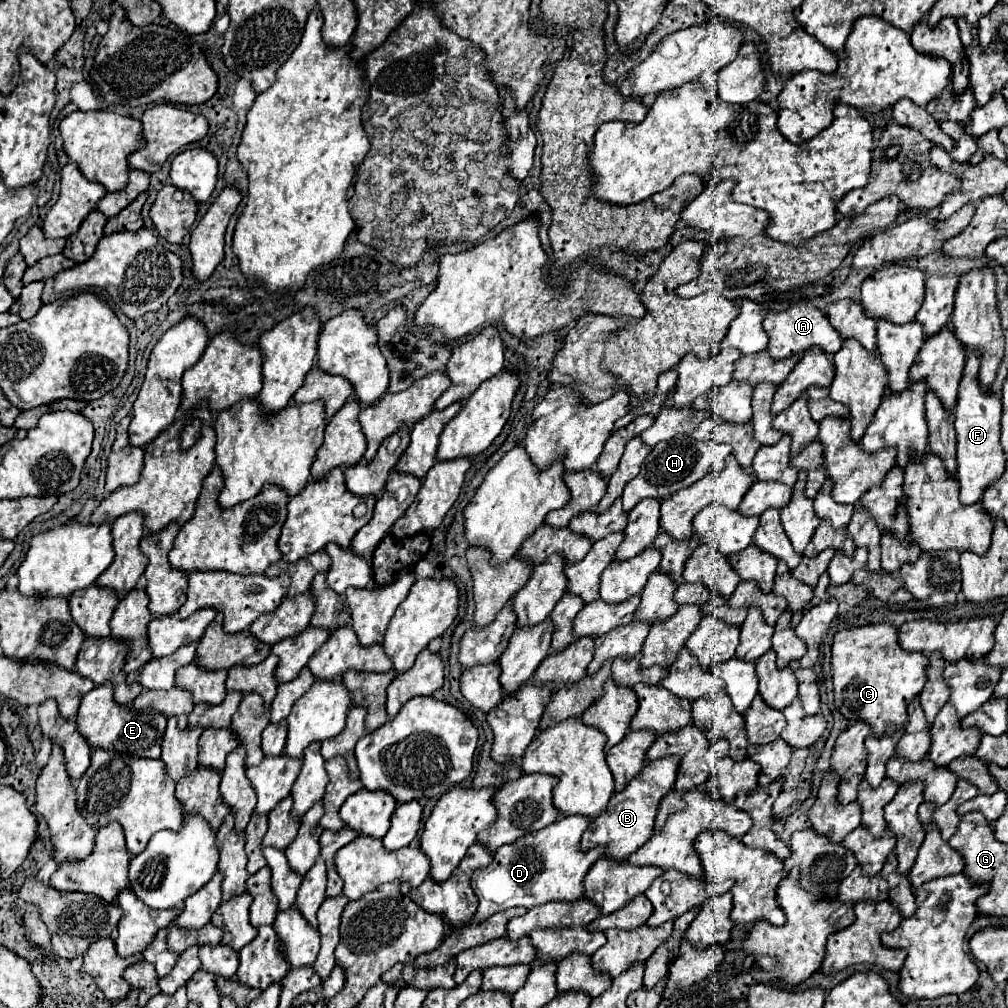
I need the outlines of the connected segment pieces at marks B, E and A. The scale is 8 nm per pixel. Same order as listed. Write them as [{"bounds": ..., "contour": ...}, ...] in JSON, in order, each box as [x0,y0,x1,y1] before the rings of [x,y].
[{"bounds":[581,757,681,859],"contour":[[[663,757],[647,761],[647,765],[639,771],[639,775],[633,777],[633,781],[629,781],[629,785],[623,791],[611,795],[607,809],[591,821],[591,825],[583,833],[581,849],[589,851],[597,845],[607,845],[605,855],[613,859],[625,859],[635,849],[639,849],[639,845],[643,845],[653,833],[659,801],[669,793],[669,789],[673,789],[679,763],[681,757]]]},{"bounds":[77,681,167,757],"contour":[[[107,681],[91,689],[83,699],[77,713],[79,733],[89,741],[91,747],[117,749],[133,757],[161,757],[161,741],[167,727],[167,717],[155,709],[135,709],[133,705],[119,705],[113,699],[113,685]]]},{"bounds":[763,301,843,359],"contour":[[[799,301],[795,305],[791,305],[789,309],[785,311],[779,311],[779,313],[773,313],[769,311],[765,315],[765,321],[763,321],[763,327],[769,335],[769,353],[771,357],[775,359],[785,359],[785,357],[791,357],[791,355],[797,355],[809,347],[821,347],[827,355],[833,355],[839,351],[843,339],[839,337],[837,329],[829,323],[827,315],[817,309],[815,305],[811,305],[809,301]]]}]

